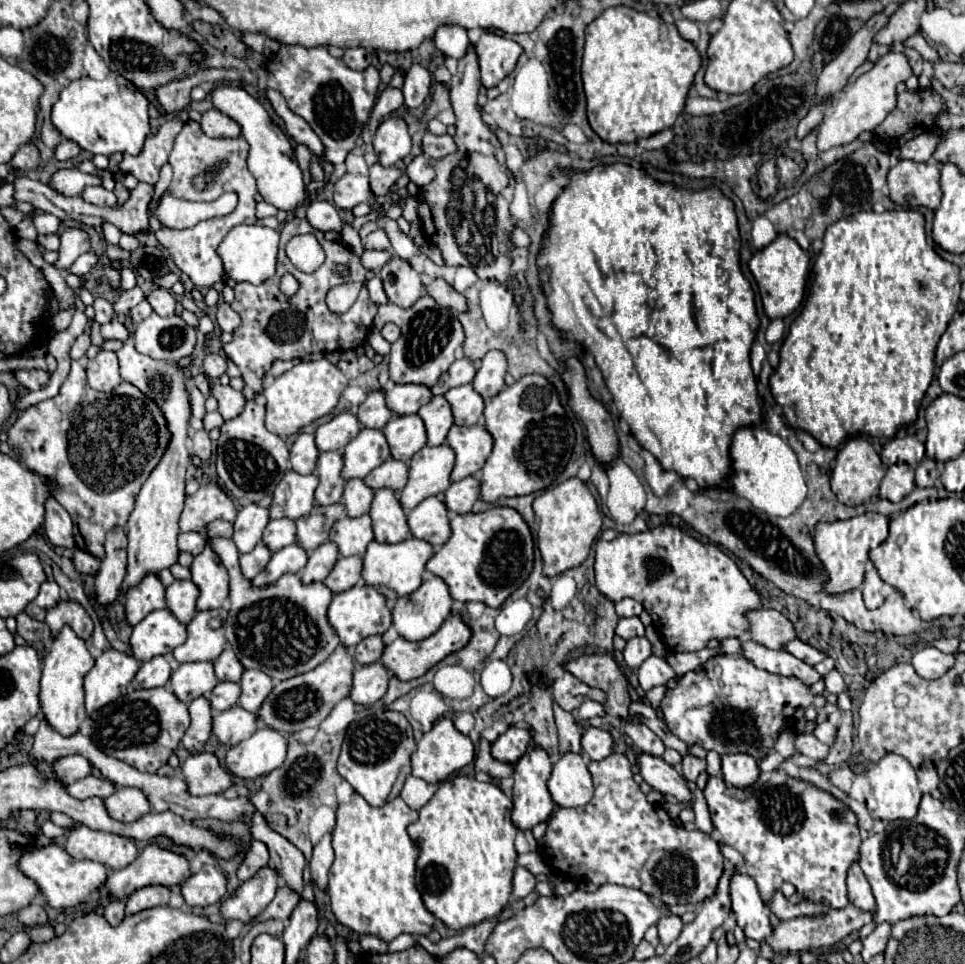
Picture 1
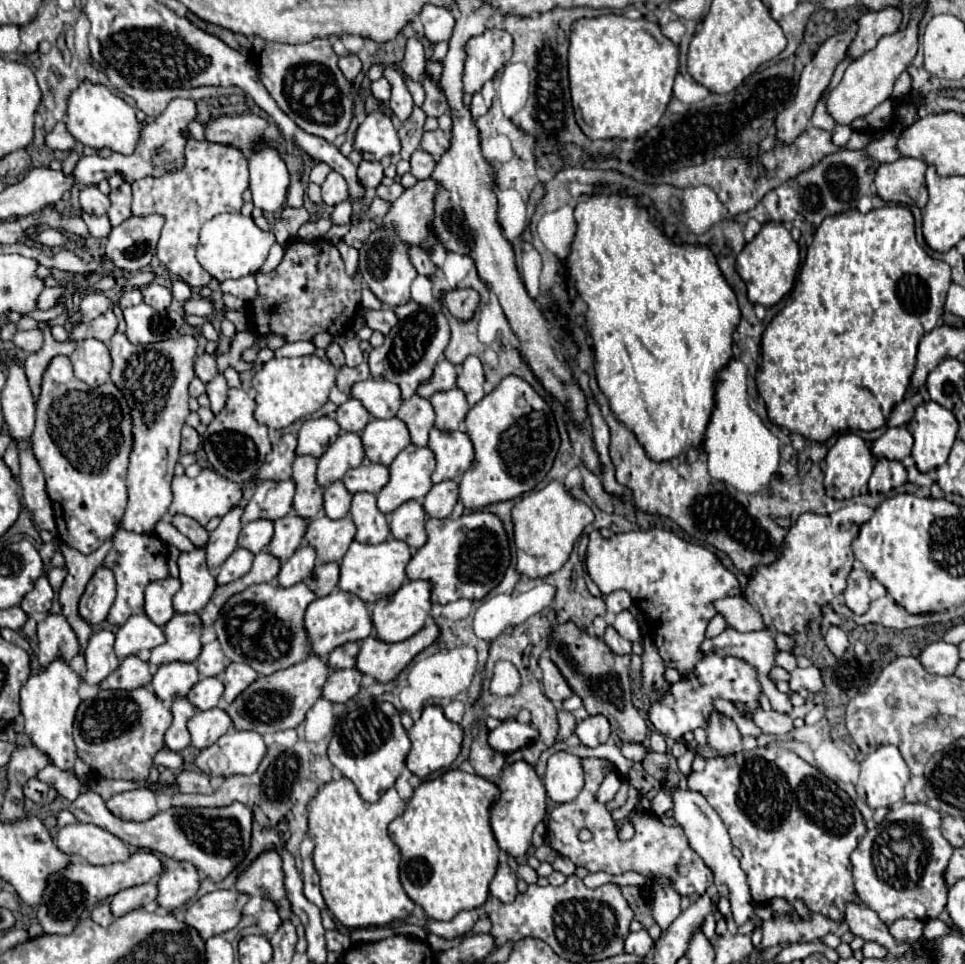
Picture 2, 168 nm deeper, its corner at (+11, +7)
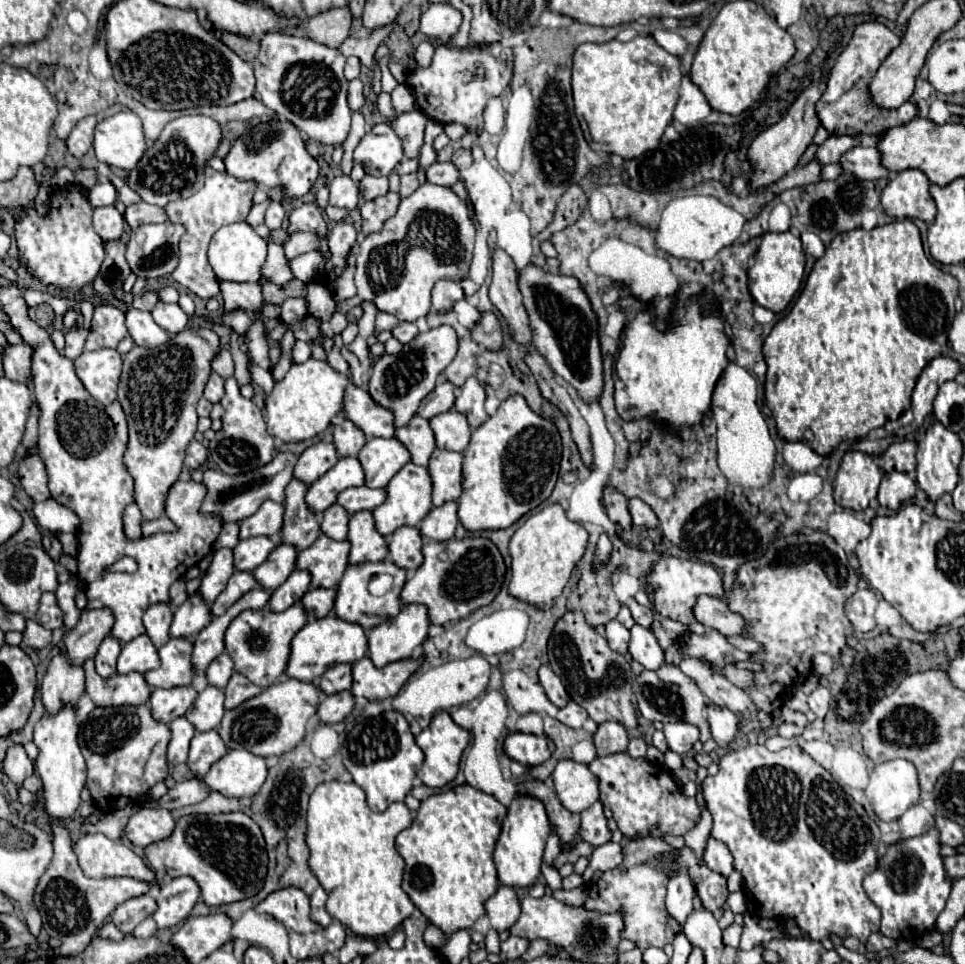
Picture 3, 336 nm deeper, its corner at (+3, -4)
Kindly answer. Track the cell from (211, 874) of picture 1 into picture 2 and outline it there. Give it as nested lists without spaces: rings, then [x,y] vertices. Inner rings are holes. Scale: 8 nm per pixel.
[[[187,861],[179,863],[177,869],[165,869],[161,873],[157,887],[159,887],[157,903],[165,909],[177,909],[197,893],[199,889],[197,869]]]

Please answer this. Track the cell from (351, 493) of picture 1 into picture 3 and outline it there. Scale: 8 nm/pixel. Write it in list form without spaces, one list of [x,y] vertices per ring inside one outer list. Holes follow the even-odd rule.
[[[335,502],[323,514],[321,532],[333,540],[345,540],[349,532],[349,518],[351,518],[349,512],[345,512],[345,508],[341,508],[341,504]]]

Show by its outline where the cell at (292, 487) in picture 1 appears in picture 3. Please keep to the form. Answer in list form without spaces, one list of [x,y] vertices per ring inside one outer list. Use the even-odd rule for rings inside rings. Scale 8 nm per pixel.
[[[273,500],[261,504],[261,508],[241,522],[239,538],[253,538],[253,536],[275,536],[281,532],[281,520],[285,514],[285,506]]]

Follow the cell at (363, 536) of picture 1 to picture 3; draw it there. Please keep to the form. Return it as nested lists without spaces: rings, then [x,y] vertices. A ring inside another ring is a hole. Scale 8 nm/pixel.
[[[321,534],[305,552],[299,552],[297,566],[311,572],[311,584],[319,588],[335,588],[349,564],[349,542],[329,540]]]

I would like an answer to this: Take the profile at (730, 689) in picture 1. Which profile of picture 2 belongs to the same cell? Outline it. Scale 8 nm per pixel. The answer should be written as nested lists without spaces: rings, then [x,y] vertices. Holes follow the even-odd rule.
[[[705,655],[701,659],[701,665],[697,665],[697,675],[693,679],[685,677],[683,681],[673,683],[669,693],[665,695],[665,699],[657,705],[651,705],[649,719],[655,725],[655,729],[659,733],[663,733],[665,737],[683,739],[683,735],[687,731],[695,731],[697,727],[701,727],[707,721],[709,711],[715,709],[713,707],[715,697],[733,701],[737,705],[737,709],[743,713],[753,713],[759,707],[759,693],[761,693],[761,685],[757,681],[755,669],[749,663],[745,663],[737,657],[723,659],[717,655]]]

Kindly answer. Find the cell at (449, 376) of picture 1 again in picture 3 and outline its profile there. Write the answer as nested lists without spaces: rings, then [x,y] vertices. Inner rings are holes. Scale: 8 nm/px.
[[[445,380],[437,384],[437,388],[423,400],[423,404],[419,406],[419,416],[431,420],[441,412],[451,410],[453,404],[455,404],[455,386]]]

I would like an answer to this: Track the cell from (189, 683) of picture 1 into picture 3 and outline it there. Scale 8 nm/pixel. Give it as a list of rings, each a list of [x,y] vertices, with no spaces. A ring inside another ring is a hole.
[[[177,686],[177,688],[155,688],[151,692],[151,712],[159,722],[173,722],[183,716],[193,700],[197,698],[197,690],[193,686]]]

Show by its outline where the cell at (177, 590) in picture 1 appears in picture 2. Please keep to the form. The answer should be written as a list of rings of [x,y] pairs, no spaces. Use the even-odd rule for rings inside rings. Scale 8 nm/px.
[[[167,577],[163,581],[153,581],[145,589],[145,615],[159,627],[165,627],[165,623],[175,615],[171,599],[181,587],[179,579]]]

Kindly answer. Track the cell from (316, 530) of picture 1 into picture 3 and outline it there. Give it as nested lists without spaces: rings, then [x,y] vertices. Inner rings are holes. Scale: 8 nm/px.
[[[279,544],[269,554],[265,564],[253,570],[253,576],[265,590],[275,590],[289,578],[289,574],[295,568],[297,568],[297,548],[289,548],[289,544]]]

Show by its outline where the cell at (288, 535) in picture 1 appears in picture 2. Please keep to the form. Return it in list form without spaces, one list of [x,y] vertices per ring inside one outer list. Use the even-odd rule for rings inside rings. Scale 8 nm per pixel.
[[[251,521],[251,523],[243,525],[237,545],[251,551],[253,555],[257,555],[259,551],[263,551],[269,545],[269,537],[273,537],[271,521]]]

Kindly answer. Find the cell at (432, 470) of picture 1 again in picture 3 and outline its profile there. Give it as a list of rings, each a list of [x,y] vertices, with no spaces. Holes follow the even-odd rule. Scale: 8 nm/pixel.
[[[413,462],[405,464],[389,482],[387,486],[387,500],[373,510],[375,516],[375,528],[383,534],[389,536],[401,526],[419,526],[421,520],[429,514],[433,508],[431,504],[431,488],[433,482],[429,480],[429,470],[423,466],[417,466]]]

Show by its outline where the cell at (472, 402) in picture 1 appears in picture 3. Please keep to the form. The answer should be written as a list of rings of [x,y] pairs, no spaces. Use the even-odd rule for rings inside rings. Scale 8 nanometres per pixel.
[[[451,408],[449,412],[443,412],[441,416],[435,416],[429,422],[435,432],[437,448],[455,450],[455,452],[463,452],[467,448],[471,428],[469,428],[469,422],[465,420],[465,416],[461,416],[461,412]]]

